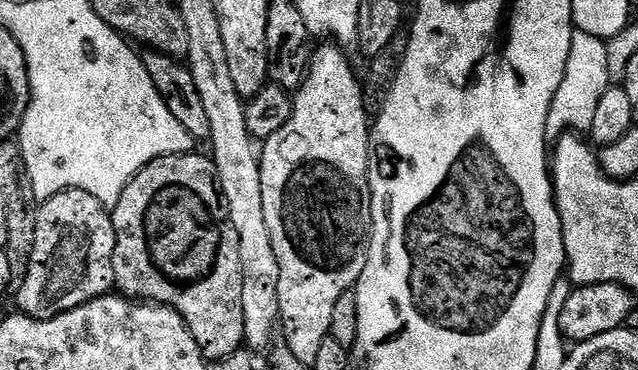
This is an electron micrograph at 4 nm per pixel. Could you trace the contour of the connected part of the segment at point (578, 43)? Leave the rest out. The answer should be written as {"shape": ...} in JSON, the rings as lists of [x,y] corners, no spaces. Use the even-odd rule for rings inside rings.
{"shape":[[[579,32],[573,33],[570,56],[566,60],[566,72],[562,76],[562,84],[558,84],[558,92],[548,113],[549,139],[559,139],[569,132],[586,132],[590,128],[594,111],[602,101],[602,92],[606,92],[610,85],[606,72],[607,51],[608,43],[605,39]]]}

